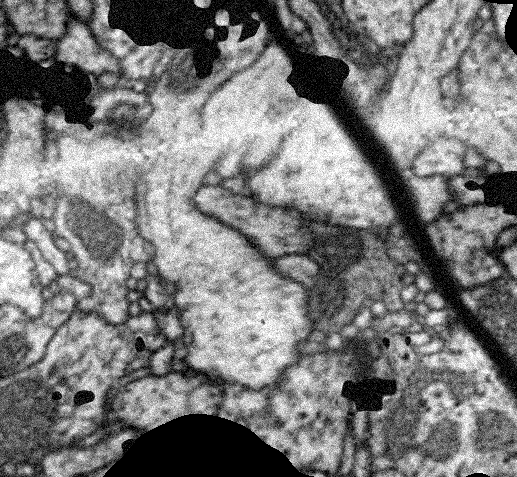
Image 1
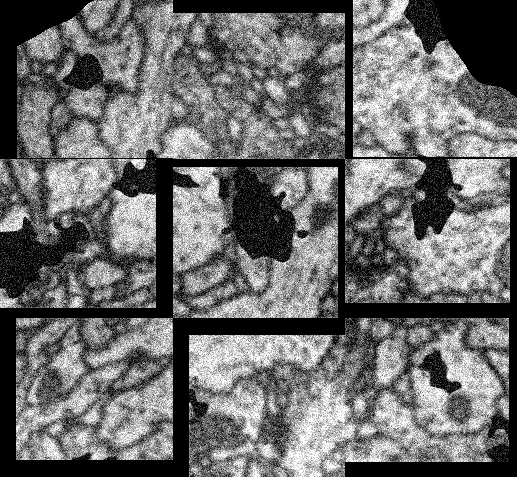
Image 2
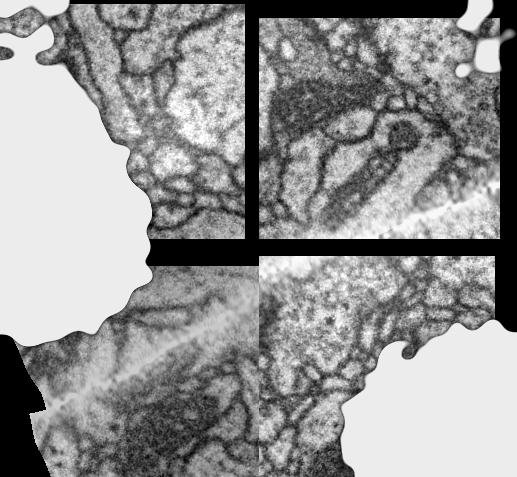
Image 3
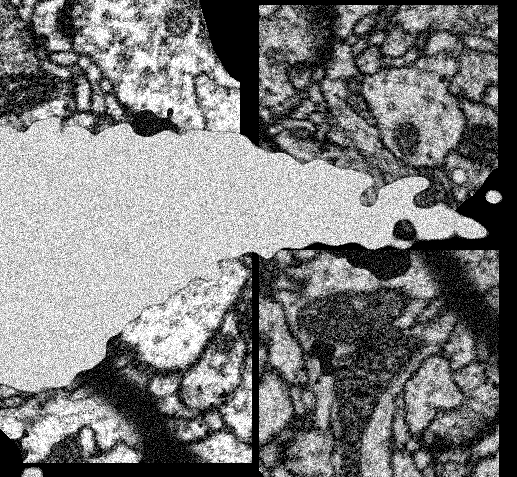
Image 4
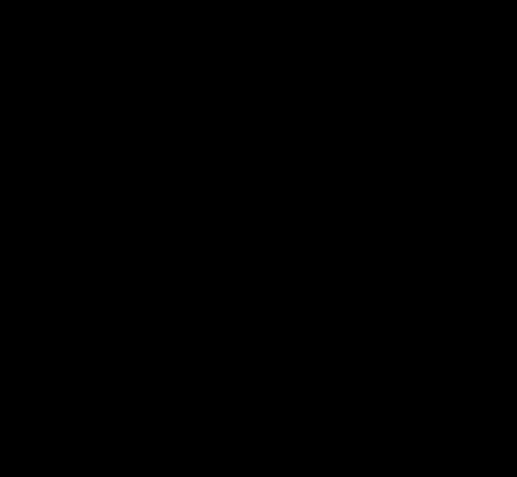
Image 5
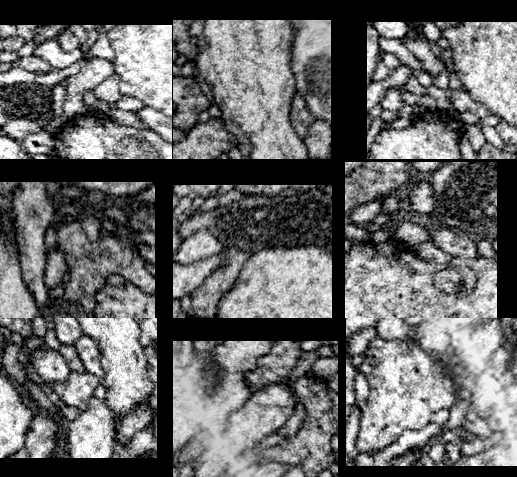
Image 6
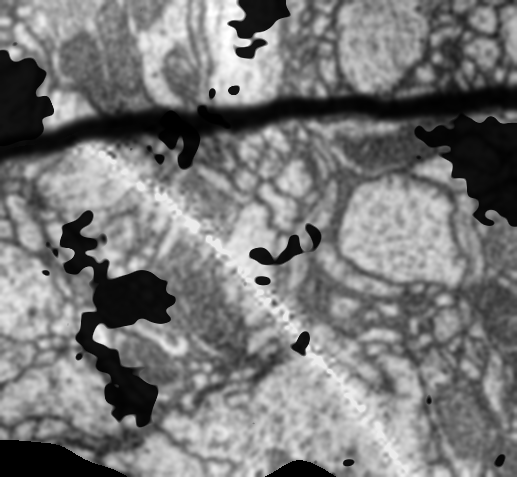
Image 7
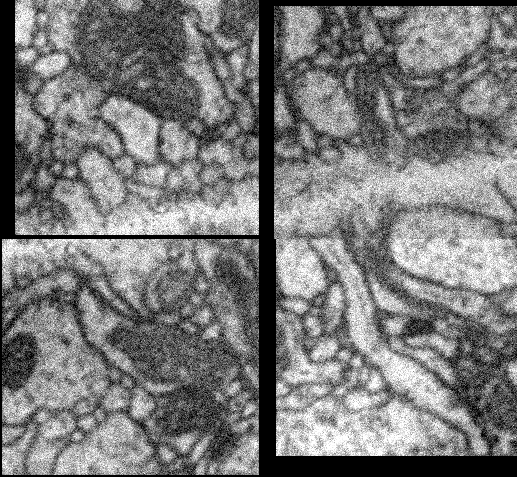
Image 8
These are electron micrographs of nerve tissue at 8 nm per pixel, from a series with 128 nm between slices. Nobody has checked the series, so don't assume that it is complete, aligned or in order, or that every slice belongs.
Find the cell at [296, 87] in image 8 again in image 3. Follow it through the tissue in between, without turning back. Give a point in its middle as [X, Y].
[104, 54]

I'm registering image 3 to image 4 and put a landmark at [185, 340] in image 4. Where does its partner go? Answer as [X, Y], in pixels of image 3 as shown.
[233, 115]

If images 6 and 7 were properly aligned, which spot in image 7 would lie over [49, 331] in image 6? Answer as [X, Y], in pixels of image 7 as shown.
[288, 128]

